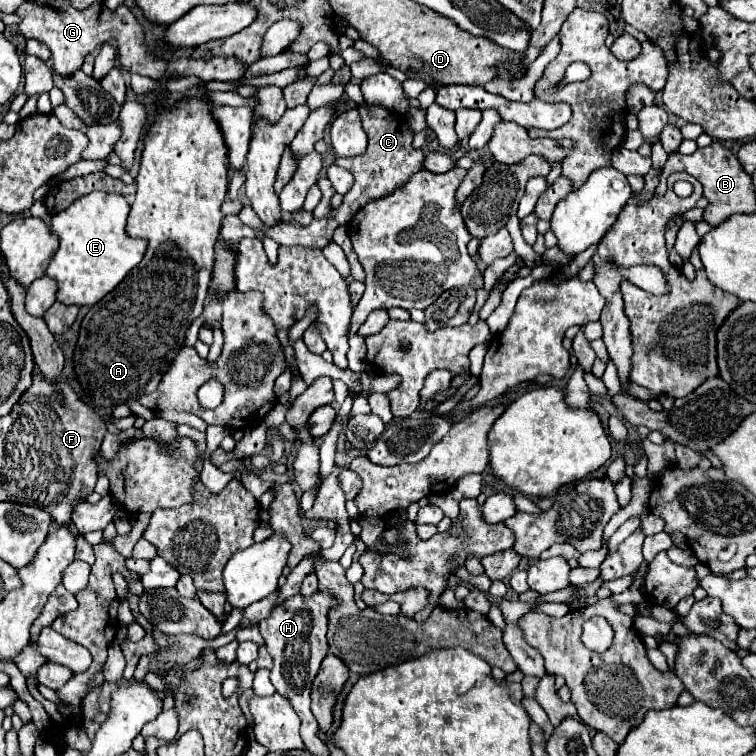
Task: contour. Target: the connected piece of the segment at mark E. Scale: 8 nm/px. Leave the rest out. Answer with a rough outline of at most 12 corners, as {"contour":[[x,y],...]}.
{"contour":[[94,191],[52,215],[58,301],[94,305],[144,257],[130,205]]}

